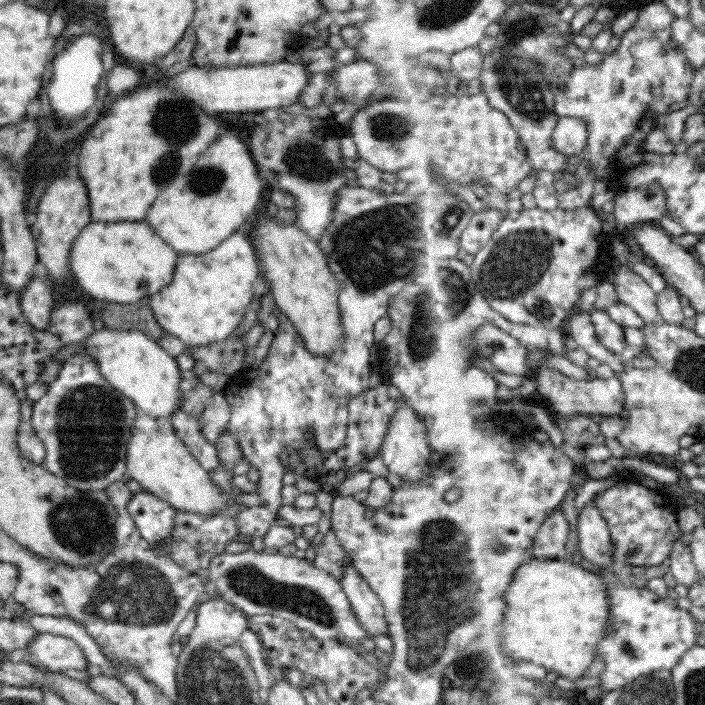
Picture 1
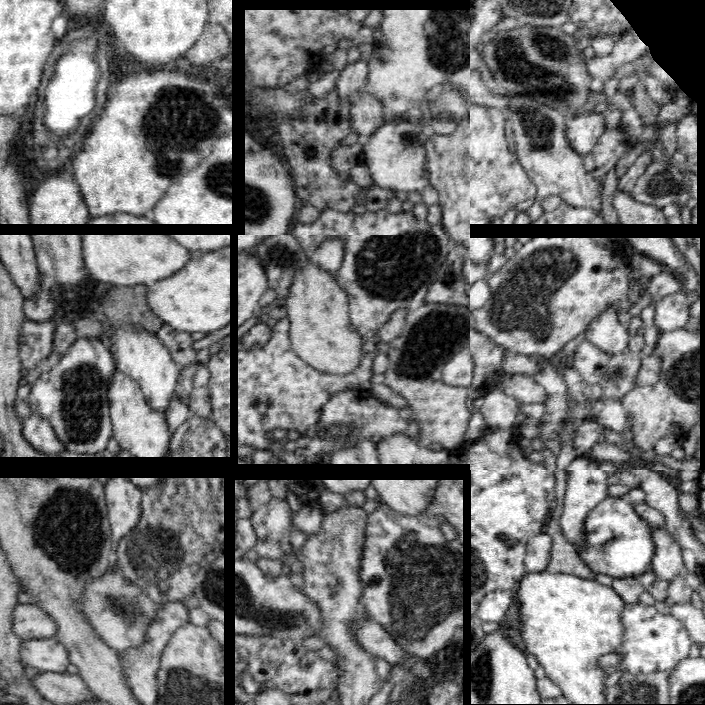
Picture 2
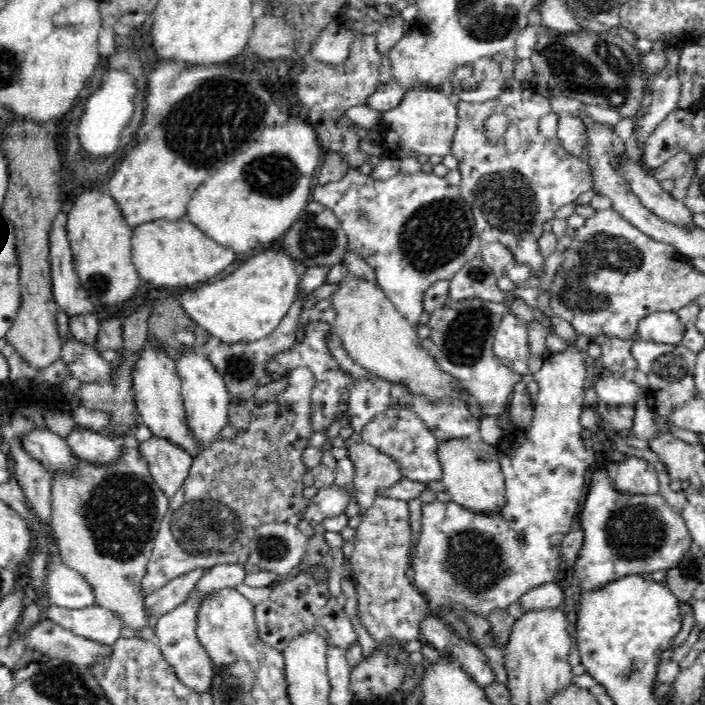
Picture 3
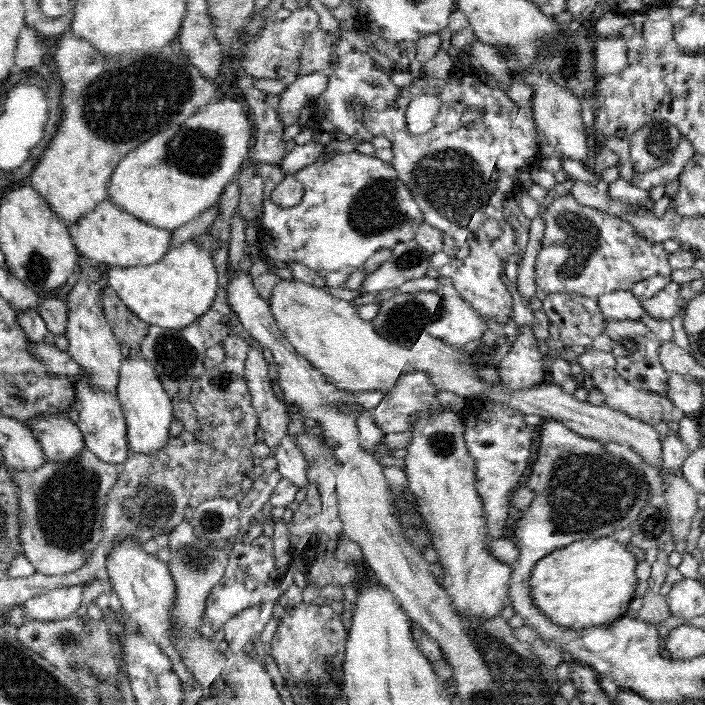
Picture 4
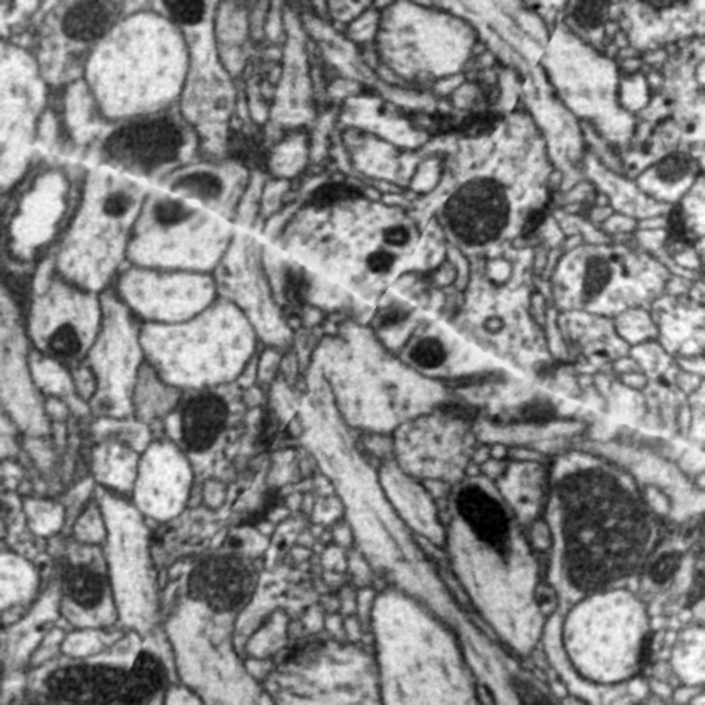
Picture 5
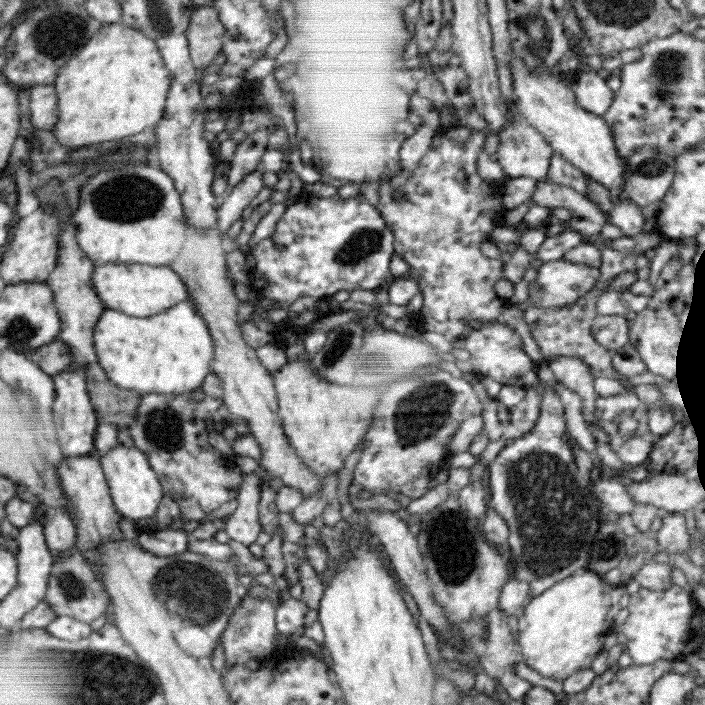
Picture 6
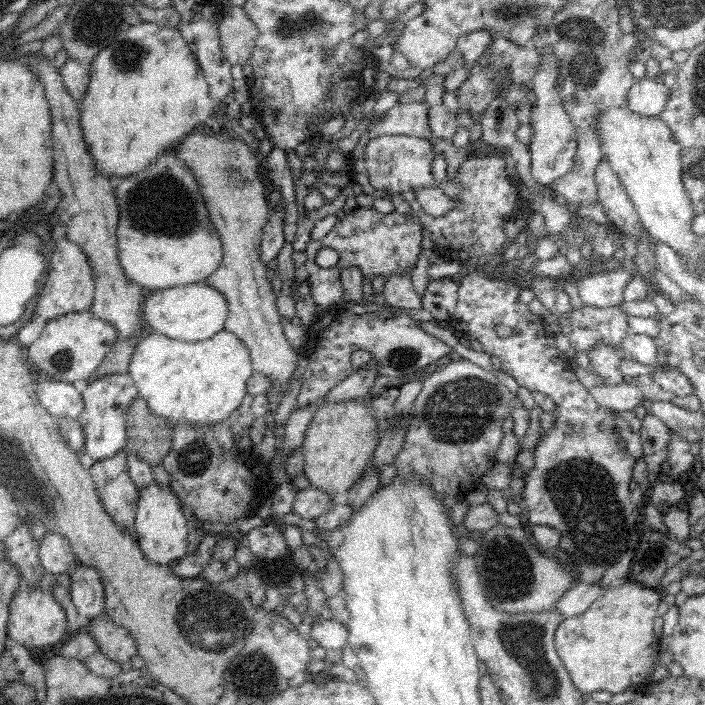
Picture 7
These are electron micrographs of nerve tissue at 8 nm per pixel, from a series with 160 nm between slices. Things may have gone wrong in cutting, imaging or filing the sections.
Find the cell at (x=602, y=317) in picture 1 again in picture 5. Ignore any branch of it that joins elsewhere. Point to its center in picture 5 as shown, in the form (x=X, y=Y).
(x=636, y=326)

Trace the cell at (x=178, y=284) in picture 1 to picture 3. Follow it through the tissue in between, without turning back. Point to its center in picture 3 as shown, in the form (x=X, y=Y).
(x=246, y=306)

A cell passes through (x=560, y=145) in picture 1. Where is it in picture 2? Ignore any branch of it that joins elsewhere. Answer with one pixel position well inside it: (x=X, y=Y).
(x=583, y=133)

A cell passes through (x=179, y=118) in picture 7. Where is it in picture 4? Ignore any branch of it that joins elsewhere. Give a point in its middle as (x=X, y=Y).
(x=132, y=1)

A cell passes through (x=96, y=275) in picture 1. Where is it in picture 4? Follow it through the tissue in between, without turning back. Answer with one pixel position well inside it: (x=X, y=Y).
(x=108, y=235)

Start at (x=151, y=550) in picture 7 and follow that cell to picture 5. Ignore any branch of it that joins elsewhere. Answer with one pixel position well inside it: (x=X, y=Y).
(x=165, y=480)

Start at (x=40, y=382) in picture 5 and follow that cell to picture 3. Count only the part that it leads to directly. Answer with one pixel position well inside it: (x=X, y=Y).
(x=71, y=298)

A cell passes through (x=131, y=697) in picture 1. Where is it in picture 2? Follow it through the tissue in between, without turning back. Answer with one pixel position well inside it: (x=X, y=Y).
(x=63, y=689)

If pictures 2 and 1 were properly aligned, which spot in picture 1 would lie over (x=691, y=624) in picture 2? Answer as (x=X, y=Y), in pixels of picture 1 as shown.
(x=702, y=618)

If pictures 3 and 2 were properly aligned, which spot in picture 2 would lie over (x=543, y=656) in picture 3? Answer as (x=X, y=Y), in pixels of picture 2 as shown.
(x=509, y=659)

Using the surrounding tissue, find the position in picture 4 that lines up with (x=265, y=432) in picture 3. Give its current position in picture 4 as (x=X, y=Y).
(x=204, y=404)

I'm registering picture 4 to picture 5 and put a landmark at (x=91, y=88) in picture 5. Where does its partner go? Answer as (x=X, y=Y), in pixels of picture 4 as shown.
(x=73, y=40)

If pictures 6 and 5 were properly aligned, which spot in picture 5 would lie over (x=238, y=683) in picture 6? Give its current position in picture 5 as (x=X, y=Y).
(x=254, y=677)

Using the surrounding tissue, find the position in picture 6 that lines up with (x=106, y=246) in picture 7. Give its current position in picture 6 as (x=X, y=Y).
(x=62, y=236)

